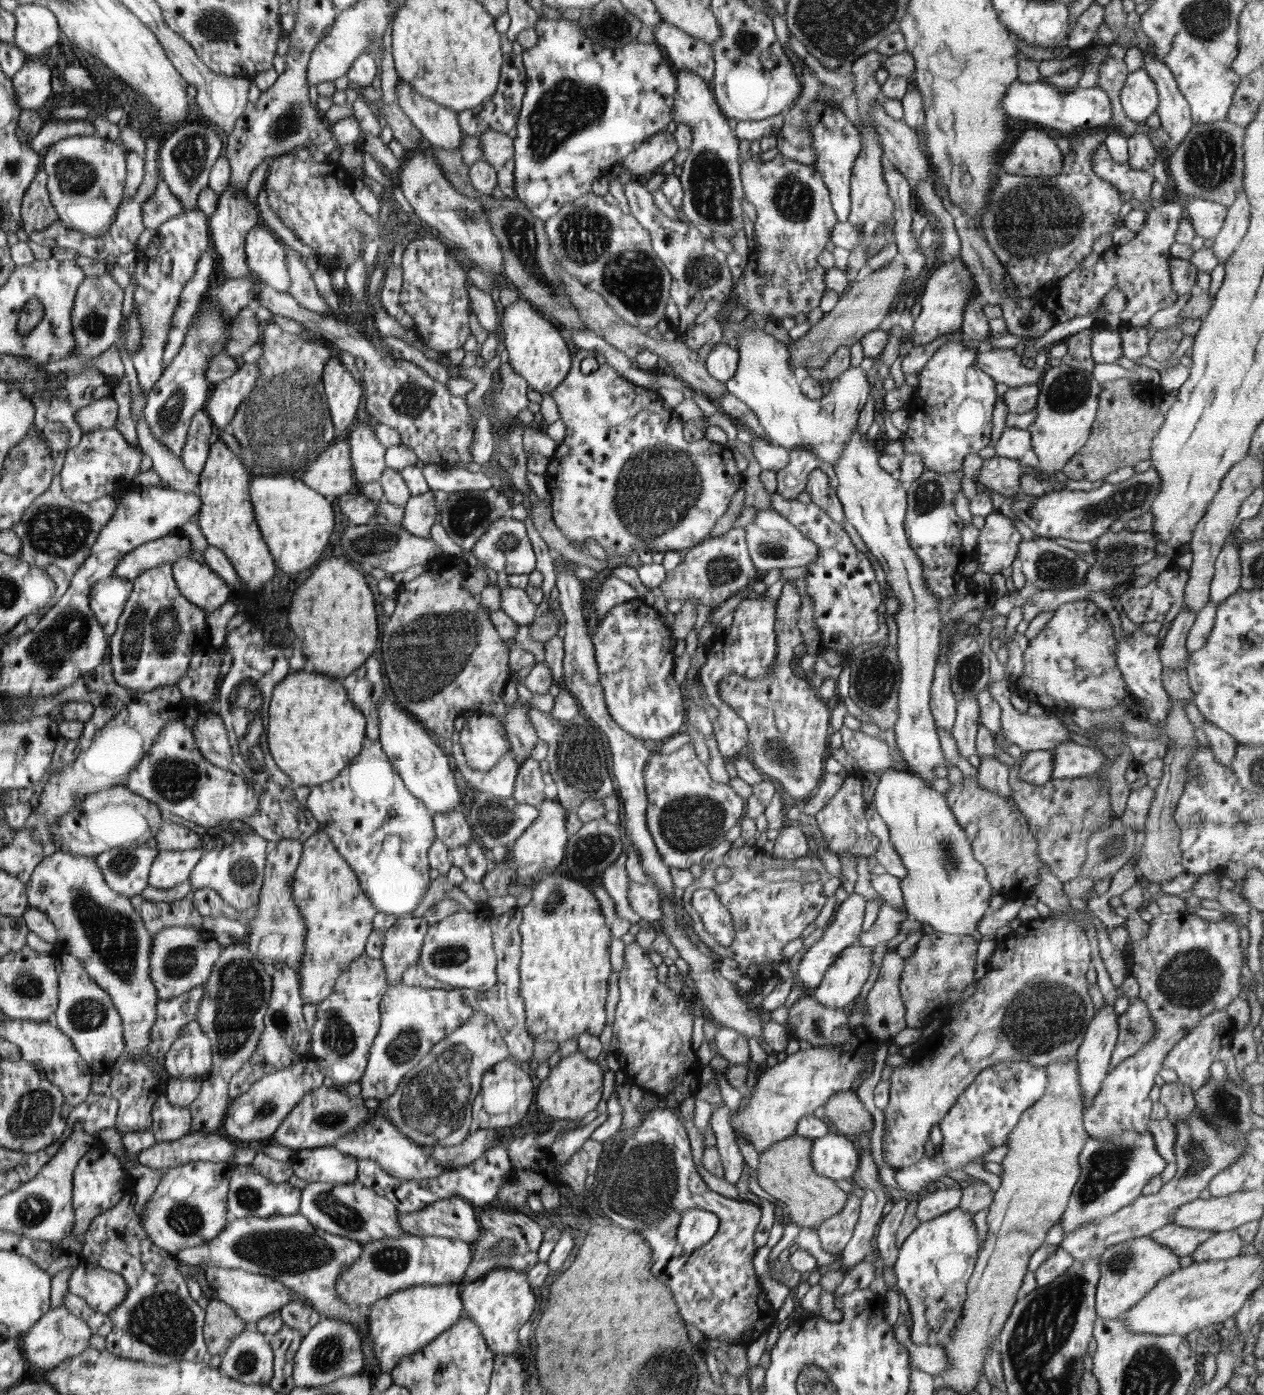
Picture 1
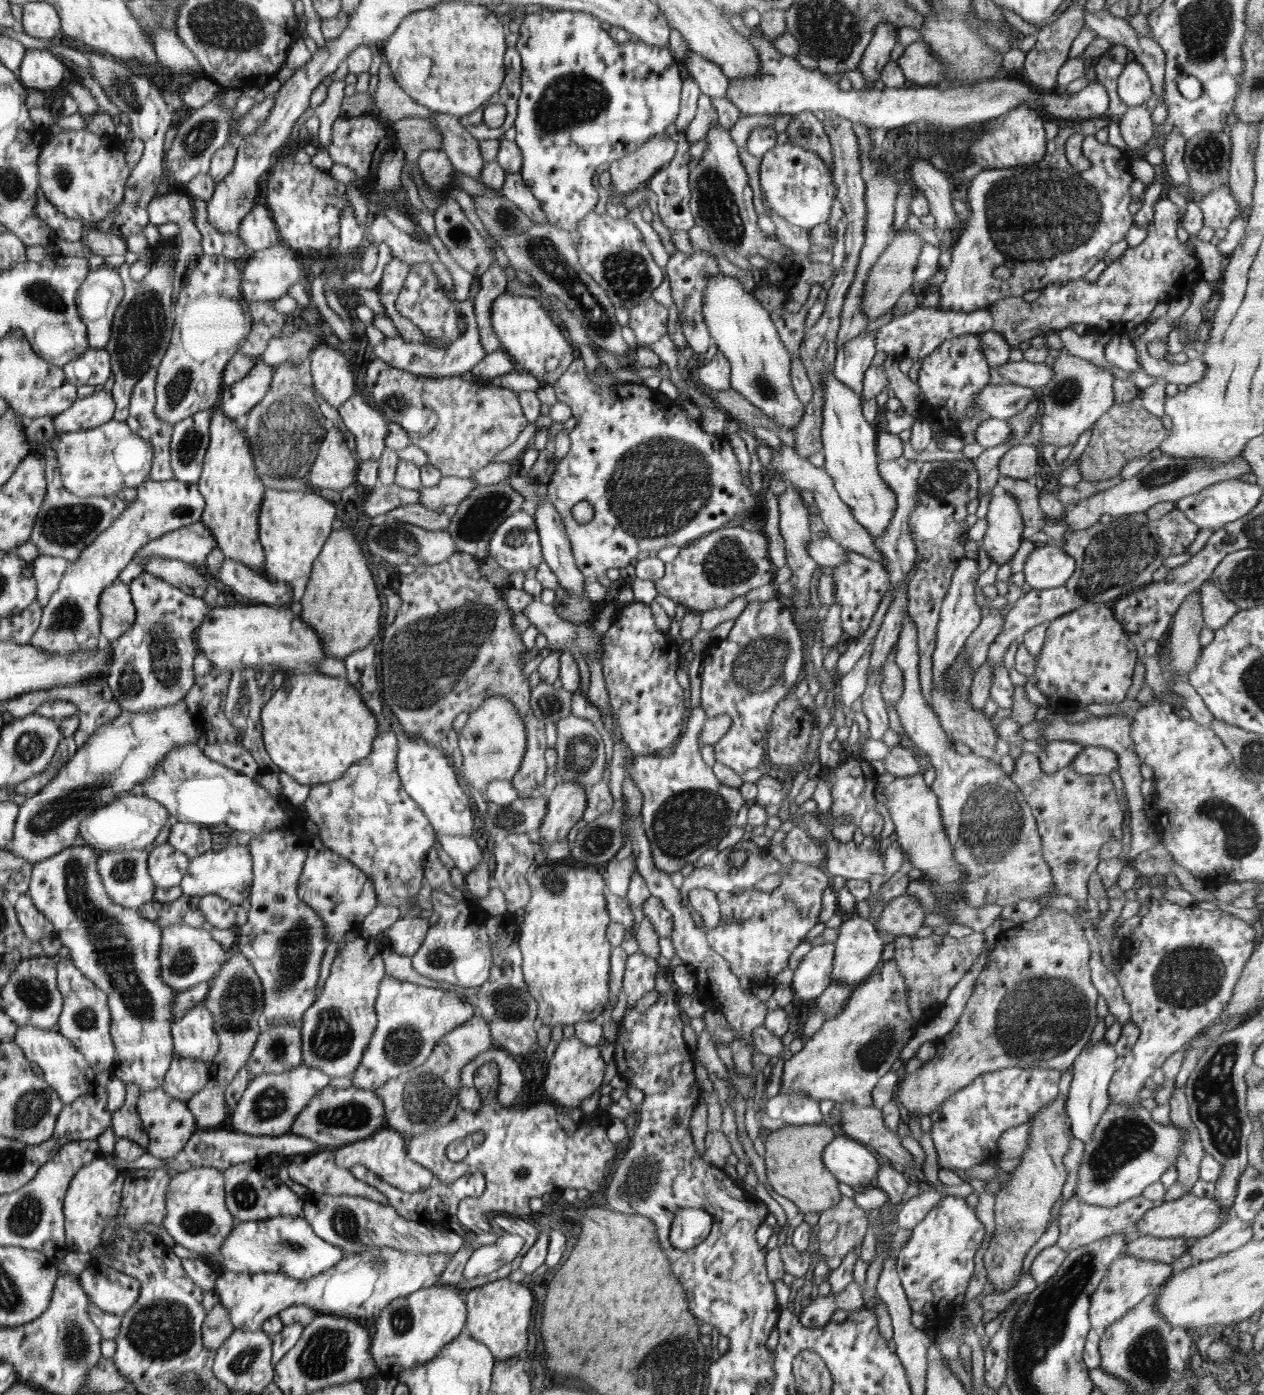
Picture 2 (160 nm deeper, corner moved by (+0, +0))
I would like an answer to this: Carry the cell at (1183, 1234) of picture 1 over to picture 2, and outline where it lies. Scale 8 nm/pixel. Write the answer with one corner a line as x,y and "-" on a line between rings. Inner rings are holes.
1143,1235
1136,1240
1127,1242
1123,1252
1130,1257
1144,1261
1158,1261
1171,1265
1174,1261
1188,1252
1191,1241
1184,1238
1156,1238

